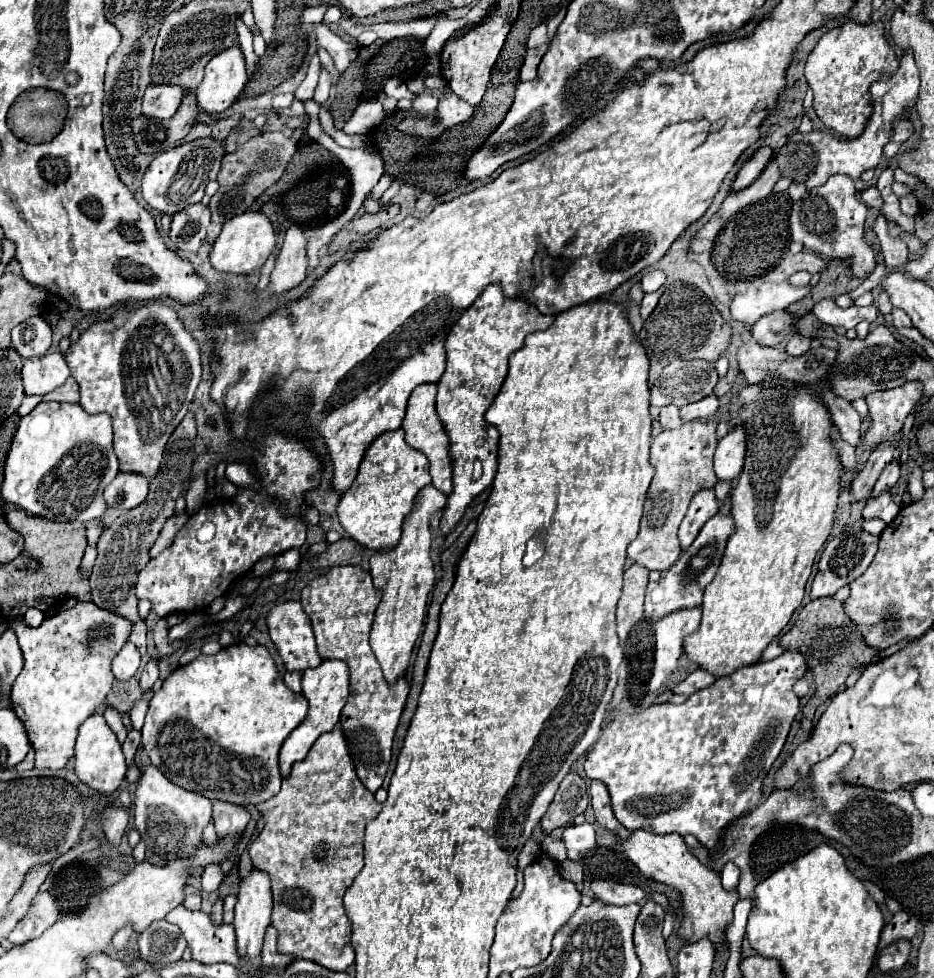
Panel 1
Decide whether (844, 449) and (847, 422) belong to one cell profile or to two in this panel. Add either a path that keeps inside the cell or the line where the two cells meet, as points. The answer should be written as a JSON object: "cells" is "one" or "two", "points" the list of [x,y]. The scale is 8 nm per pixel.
{"cells":"two","points":[[834,424],[839,428],[842,438],[848,444],[850,444],[850,446],[854,446],[854,448],[856,448]]}

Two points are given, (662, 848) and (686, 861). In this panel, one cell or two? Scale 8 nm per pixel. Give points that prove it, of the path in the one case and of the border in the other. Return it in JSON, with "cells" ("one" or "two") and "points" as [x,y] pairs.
{"cells":"one","points":[[685,861]]}

